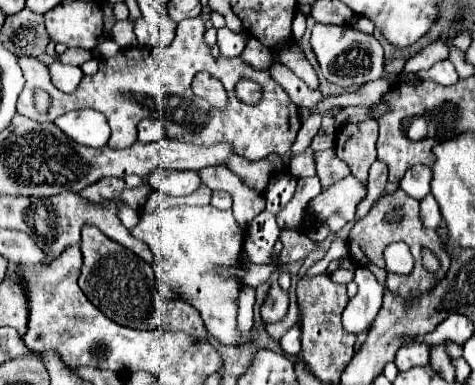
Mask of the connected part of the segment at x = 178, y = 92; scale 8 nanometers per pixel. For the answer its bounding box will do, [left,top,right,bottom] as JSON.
[18,18,302,160]

